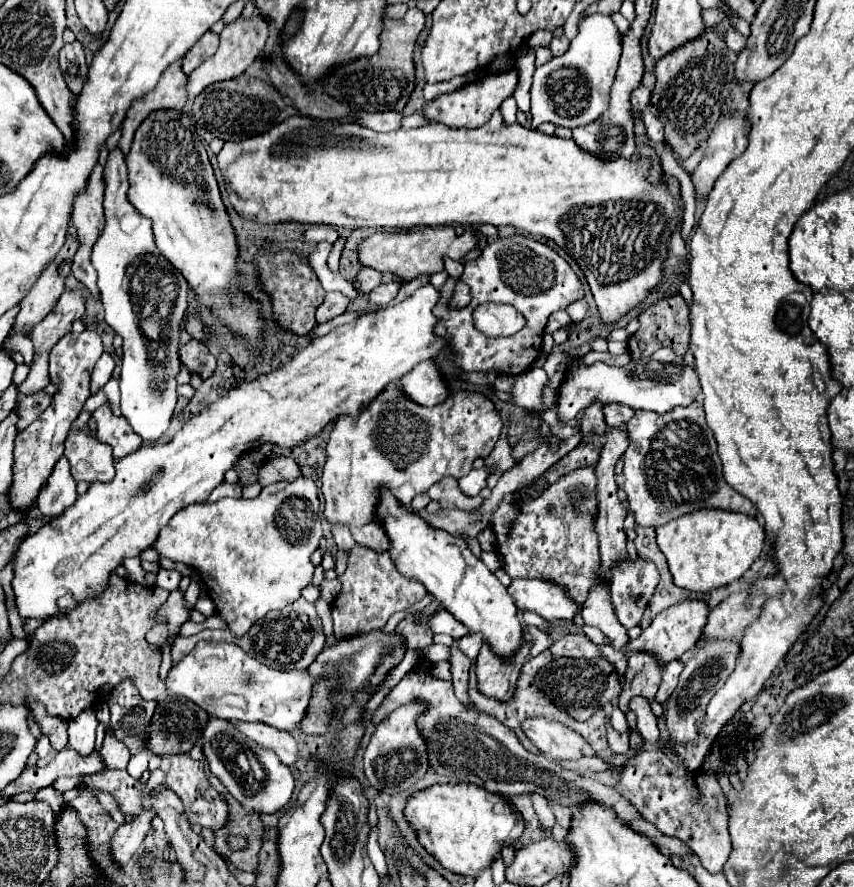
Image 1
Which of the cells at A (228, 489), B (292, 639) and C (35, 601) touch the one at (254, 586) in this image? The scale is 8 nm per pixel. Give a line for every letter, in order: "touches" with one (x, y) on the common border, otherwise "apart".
A: touches (224, 497)
B: touches (261, 618)
C: touches (173, 516)

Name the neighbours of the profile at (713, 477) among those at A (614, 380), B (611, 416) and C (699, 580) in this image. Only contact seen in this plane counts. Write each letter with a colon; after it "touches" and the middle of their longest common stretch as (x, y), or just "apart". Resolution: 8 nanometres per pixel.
A: touches (666, 411)
B: touches (630, 419)
C: touches (705, 508)

